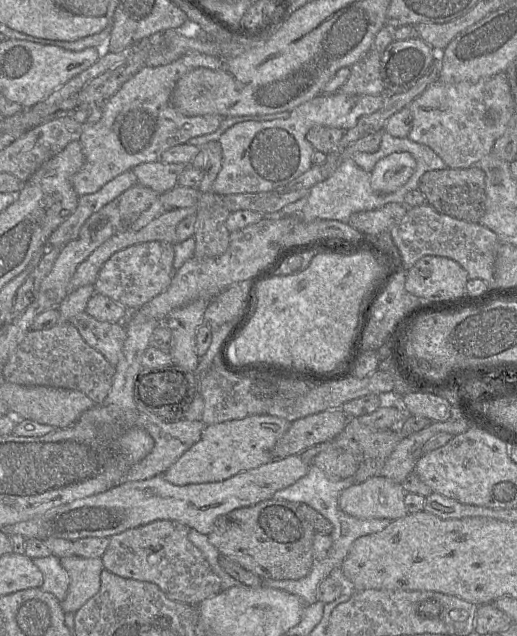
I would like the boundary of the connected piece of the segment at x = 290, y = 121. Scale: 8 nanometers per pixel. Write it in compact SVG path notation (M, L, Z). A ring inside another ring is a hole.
M385 89L376 96L346 95L340 91L320 94L291 110L287 118L249 120L233 125L218 140L222 147L222 166L212 185L212 192L224 197L273 191L288 184L312 166L315 149L306 138L312 127L328 126L346 131L354 127L361 117L378 111L387 98Z

